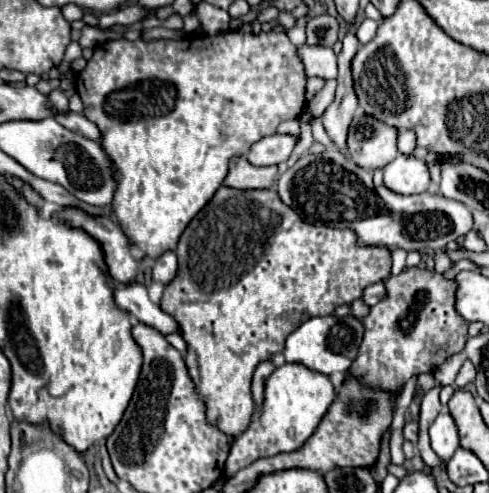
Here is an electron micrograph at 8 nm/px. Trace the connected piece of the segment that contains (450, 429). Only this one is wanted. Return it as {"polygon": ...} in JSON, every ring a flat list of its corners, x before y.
{"polygon":[[443,410,435,418,435,422,429,426,429,438,431,438,431,448,435,450,435,454,443,462,451,460,451,456,459,448,459,434,457,434,457,426,447,410]]}

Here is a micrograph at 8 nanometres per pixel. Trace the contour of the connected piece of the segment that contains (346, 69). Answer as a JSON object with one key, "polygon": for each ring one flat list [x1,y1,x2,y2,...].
{"polygon":[[347,32,343,38,343,50,339,54,339,76,337,76,337,94,331,106,323,114,323,126,327,130,327,136,331,142,339,148,347,148,347,130,351,124,351,118,357,110,357,96,353,92,351,84,351,58,357,52,357,38,353,32]]}

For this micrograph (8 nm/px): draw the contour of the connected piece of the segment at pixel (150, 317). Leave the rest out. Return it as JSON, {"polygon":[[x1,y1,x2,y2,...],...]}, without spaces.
{"polygon":[[131,282,131,284,117,284,115,292,115,304,125,310,127,314,131,314,137,322,143,322,151,328,155,328,161,334,171,334,171,332,179,332,177,322,165,314,157,304,153,304,147,296,147,288]]}

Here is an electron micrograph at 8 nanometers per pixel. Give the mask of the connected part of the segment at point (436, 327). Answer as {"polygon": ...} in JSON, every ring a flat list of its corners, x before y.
{"polygon":[[411,266,397,276,385,278,385,296,379,304,369,308,369,314,361,320,365,334,353,360,351,368,347,370,347,378,355,378,359,384,369,386,373,390,391,392,393,398,399,398,403,392,405,382,411,376,419,374,433,374,445,360,449,360,455,352,461,352,469,340,467,320,455,310,457,302,457,282,453,278,445,278,443,274,419,266]]}

